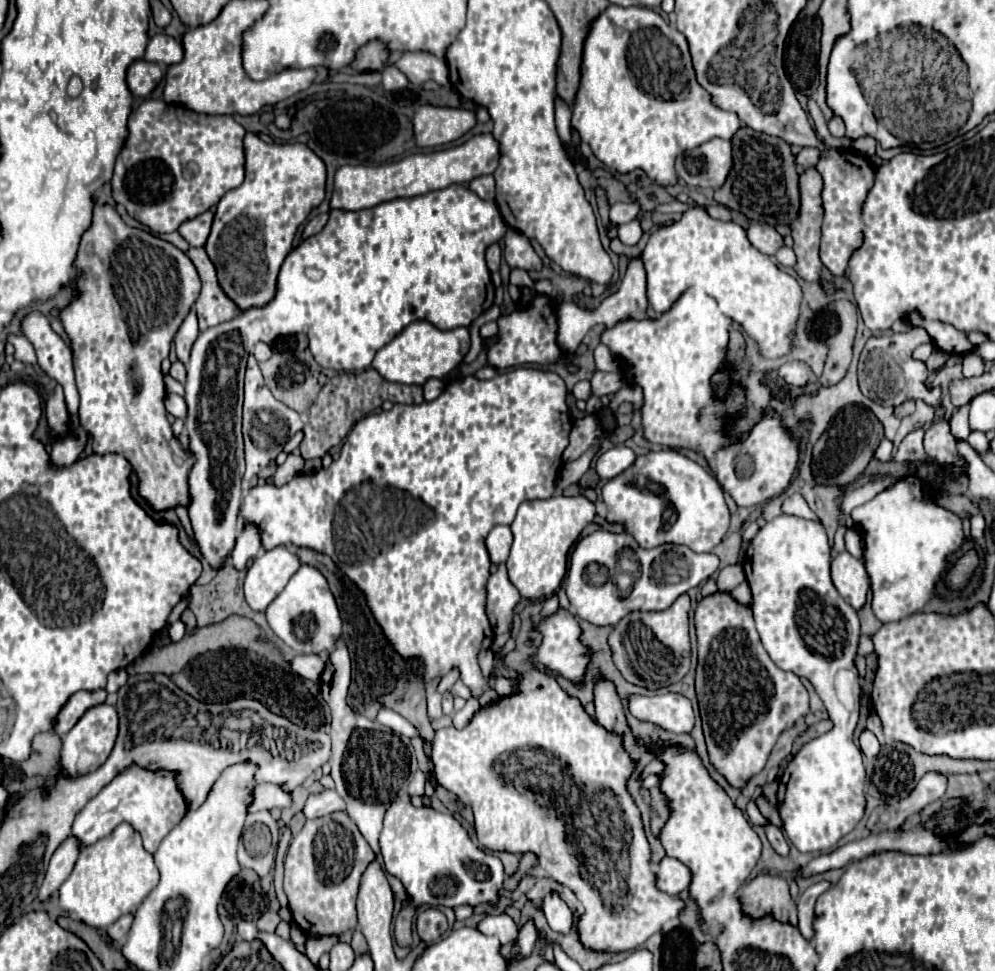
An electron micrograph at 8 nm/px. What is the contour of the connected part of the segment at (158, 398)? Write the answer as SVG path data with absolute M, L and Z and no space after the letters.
M93 198L93 222L91 226L83 232L81 236L81 244L79 244L79 250L77 250L77 258L73 262L73 268L75 268L75 276L69 284L73 284L77 296L65 306L59 310L59 320L63 324L63 330L67 332L69 340L71 340L71 348L73 348L73 366L75 366L75 380L77 380L77 390L79 390L79 396L81 396L81 404L79 404L79 424L81 428L91 434L93 438L93 450L99 452L99 454L107 454L107 452L117 452L117 454L123 454L135 474L139 476L139 494L151 504L151 508L155 510L165 510L165 508L175 508L177 504L189 504L189 492L187 492L187 474L191 470L191 462L189 462L189 468L185 468L185 458L187 458L187 452L181 448L181 444L177 442L177 438L173 436L171 432L171 424L167 422L167 412L165 412L165 406L163 406L163 400L165 400L165 384L163 384L163 374L161 374L161 362L165 356L169 356L169 346L171 346L171 340L177 332L177 328L181 326L181 320L185 320L185 316L189 314L191 306L195 304L197 300L197 292L201 288L201 282L199 282L199 276L197 276L197 270L193 268L191 260L179 250L179 248L173 248L173 244L157 238L155 234L147 232L147 230L141 230L141 228L131 228L127 226L121 216L117 214L117 210L109 204L101 204L97 198Z

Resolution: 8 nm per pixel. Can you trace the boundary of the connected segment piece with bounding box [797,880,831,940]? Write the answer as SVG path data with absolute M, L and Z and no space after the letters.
M821 880L817 884L811 884L799 898L799 932L803 934L803 938L807 940L813 940L813 908L815 908L815 902L817 898L827 892L831 888L831 882L827 880Z

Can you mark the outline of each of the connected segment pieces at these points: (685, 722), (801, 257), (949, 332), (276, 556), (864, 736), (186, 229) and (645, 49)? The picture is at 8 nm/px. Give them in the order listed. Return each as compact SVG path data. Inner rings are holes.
M663 694L663 696L627 696L629 712L637 720L651 722L663 730L683 734L693 730L693 708L691 702L681 694Z
M811 166L805 172L799 174L799 196L801 196L801 206L799 206L799 216L789 224L791 236L793 236L793 250L797 254L797 264L793 266L797 276L803 280L815 282L819 280L821 274L821 260L819 260L819 238L821 238L821 220L823 220L823 208L821 208L821 176L819 172Z
M909 312L909 314L905 314L905 320L907 320L911 326L925 328L927 334L929 334L929 338L931 338L931 342L933 342L939 350L943 350L943 352L947 352L947 354L955 354L955 356L959 356L959 354L971 354L971 350L975 348L975 346L969 342L967 334L961 332L961 330L957 330L957 328L953 328L951 324L923 318L919 312Z
M277 546L267 550L263 556L257 556L245 576L247 604L253 610L263 612L267 604L285 588L299 566L299 558L287 546Z
M863 730L861 736L859 736L859 748L861 748L861 752L863 752L867 758L871 758L871 756L875 756L875 754L879 752L881 746L879 746L879 742L877 742L877 738L875 738L873 732Z
M203 212L201 216L195 216L193 220L185 220L185 224L181 224L181 228L177 230L191 246L203 246L209 230L211 230L211 220L213 220L213 212Z
M609 4L597 20L589 26L589 36L585 36L583 60L581 60L581 82L573 100L573 128L579 132L581 140L587 142L593 154L613 172L625 174L629 170L643 170L657 184L675 184L677 174L673 168L673 160L683 150L691 150L715 136L731 138L741 120L723 112L711 104L709 94L695 82L693 68L689 66L689 58L685 54L685 38L679 36L657 12L643 6L615 6ZM657 50L661 52L661 62L665 60L665 72L633 72L633 68L641 64L653 62L657 58Z

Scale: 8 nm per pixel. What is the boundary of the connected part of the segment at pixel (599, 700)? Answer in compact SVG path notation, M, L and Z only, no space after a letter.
M597 680L597 686L595 686L595 712L597 712L599 724L605 730L617 732L619 736L629 732L629 724L627 724L627 716L625 716L623 704L621 704L621 698L617 696L615 686L607 680Z

